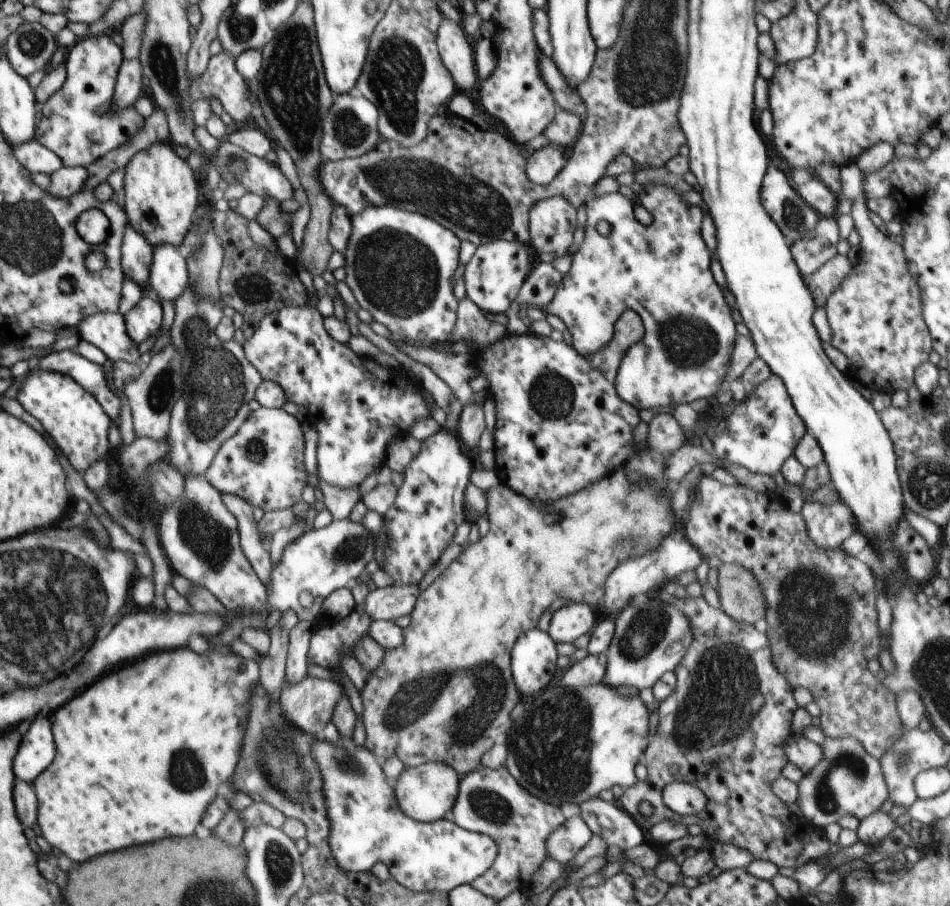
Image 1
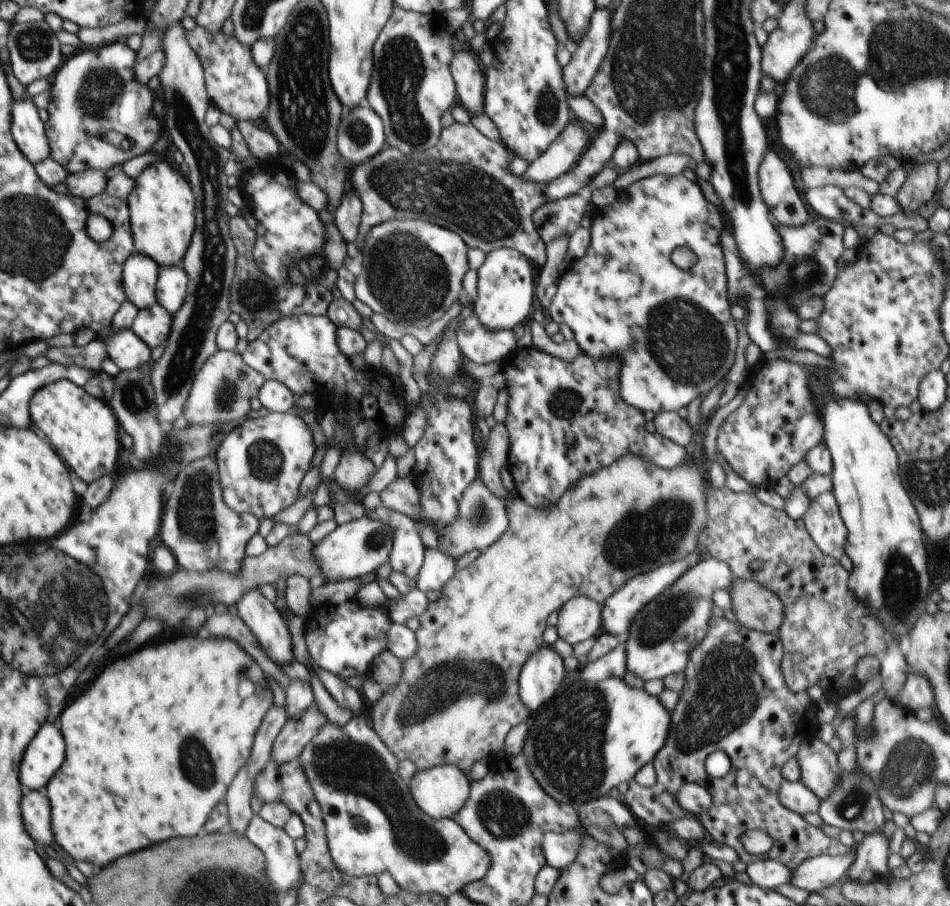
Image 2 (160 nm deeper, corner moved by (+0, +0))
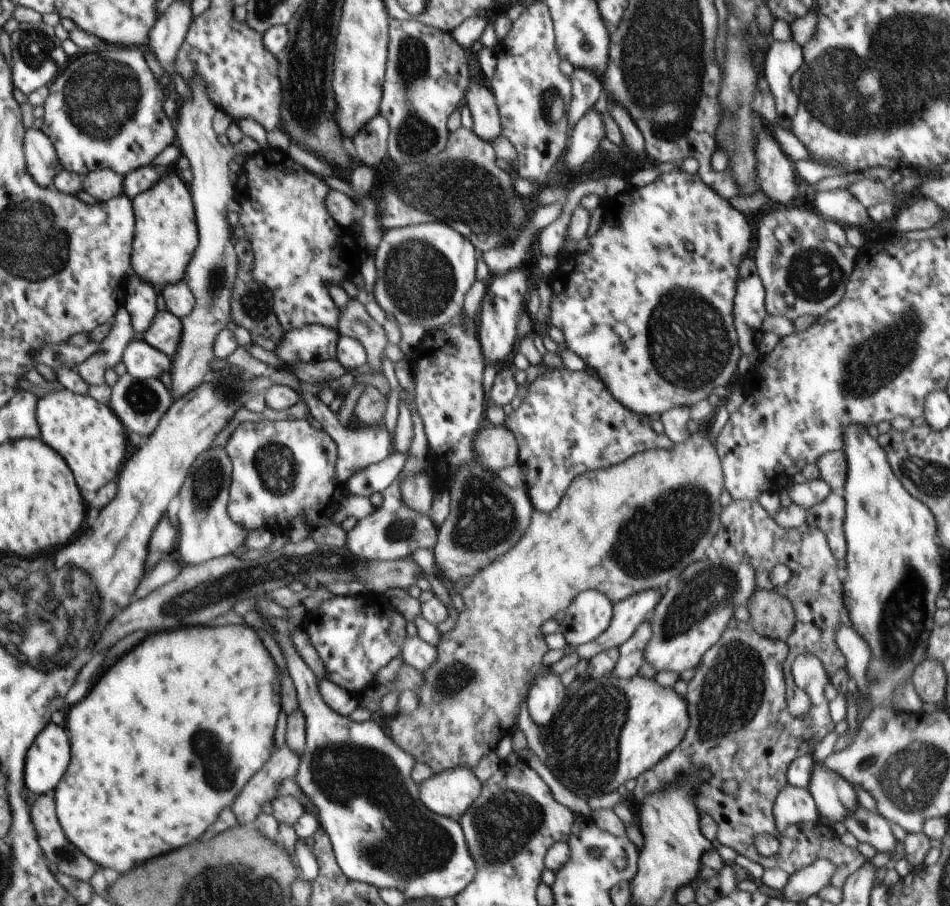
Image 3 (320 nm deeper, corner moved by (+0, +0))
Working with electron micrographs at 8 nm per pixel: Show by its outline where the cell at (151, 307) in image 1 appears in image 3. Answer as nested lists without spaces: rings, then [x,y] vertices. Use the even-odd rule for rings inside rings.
[[[168,310],[158,311],[153,318],[153,323],[145,332],[144,341],[174,358],[179,348],[182,333],[181,320],[174,313],[170,313]]]

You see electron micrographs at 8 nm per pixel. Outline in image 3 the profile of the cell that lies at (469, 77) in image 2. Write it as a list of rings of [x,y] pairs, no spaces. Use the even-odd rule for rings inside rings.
[[[471,79],[464,102],[471,110],[473,118],[471,129],[482,140],[492,144],[500,134],[502,135],[503,129],[493,92],[486,87],[475,84]]]

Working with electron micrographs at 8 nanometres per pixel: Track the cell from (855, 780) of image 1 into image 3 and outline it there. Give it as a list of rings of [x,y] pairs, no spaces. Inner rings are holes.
[[[859,806],[843,823],[848,833],[852,833],[859,842],[868,842],[877,852],[886,852],[891,857],[896,852],[897,840],[884,816]]]

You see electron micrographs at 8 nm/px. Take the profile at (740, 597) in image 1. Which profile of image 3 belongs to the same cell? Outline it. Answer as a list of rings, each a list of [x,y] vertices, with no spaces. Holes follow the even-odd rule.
[[[757,588],[747,607],[751,616],[751,630],[779,641],[786,641],[791,636],[795,610],[785,596]]]

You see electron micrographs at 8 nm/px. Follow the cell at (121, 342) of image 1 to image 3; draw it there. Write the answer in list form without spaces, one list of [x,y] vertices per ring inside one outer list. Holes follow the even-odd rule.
[[[132,340],[123,352],[122,362],[130,376],[140,380],[160,380],[164,372],[171,370],[172,358],[146,341]]]

